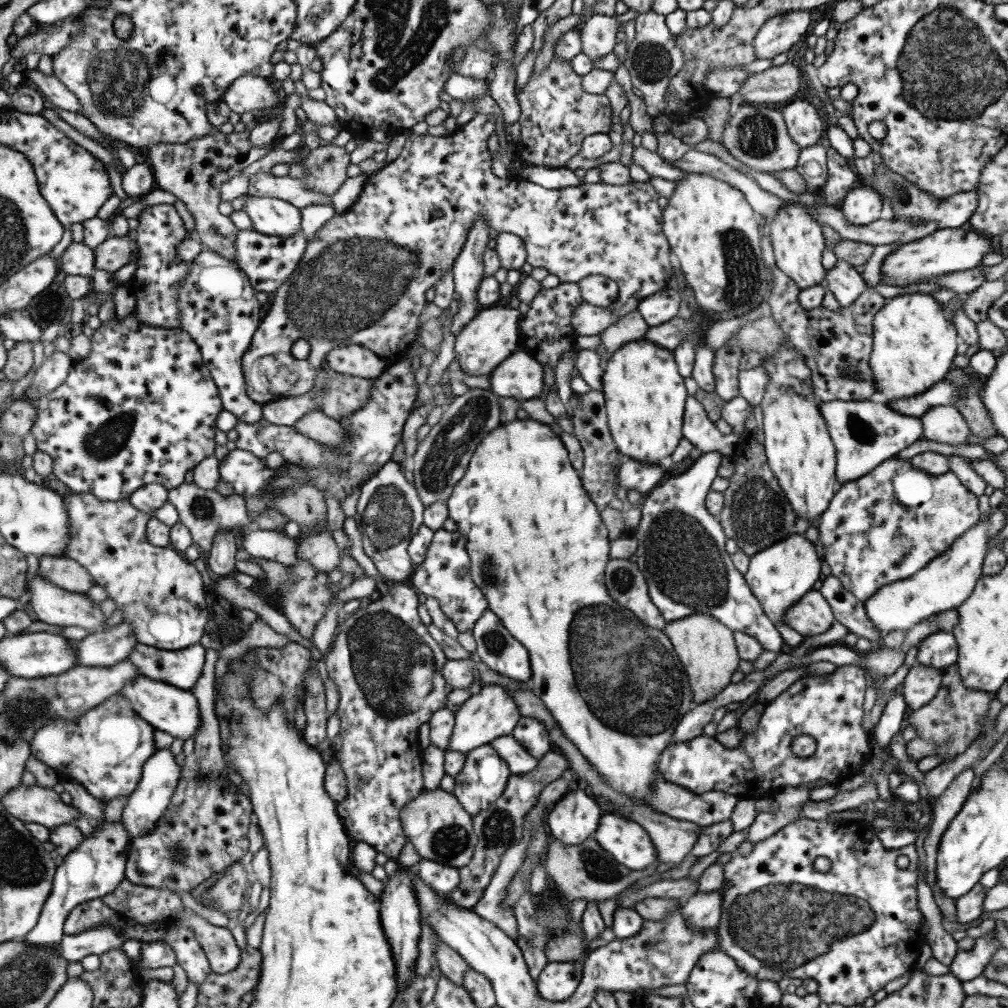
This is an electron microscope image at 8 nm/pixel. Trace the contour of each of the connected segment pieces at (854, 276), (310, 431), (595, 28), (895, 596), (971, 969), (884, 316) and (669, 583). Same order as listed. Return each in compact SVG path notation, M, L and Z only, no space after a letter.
M836 260L832 268L826 270L823 283L833 294L840 307L847 307L865 291L862 276L853 269L854 265Z
M319 410L303 414L293 428L299 433L327 445L327 447L339 447L339 444L347 442L347 431Z
M605 14L592 15L579 32L580 52L593 61L615 51L620 29L614 17Z
M999 505L996 508L991 508L991 513L988 515L988 518L980 516L980 522L976 526L973 526L969 531L963 532L962 536L955 538L953 544L951 544L946 551L941 552L939 556L930 560L927 566L920 568L907 578L881 586L864 602L865 616L867 616L869 622L871 622L881 634L895 630L905 632L911 628L911 626L918 624L919 620L925 620L929 618L929 616L934 616L937 613L949 609L957 609L957 606L962 604L971 595L975 584L978 582L977 580L979 580L979 576L982 574L982 560L986 554L987 541L1004 526L1006 521L1005 516L998 509Z
M995 930L987 932L975 940L970 950L959 950L948 967L949 974L962 983L980 976L985 966L991 961L994 952L1000 948L994 936Z
M905 293L888 299L873 315L868 363L875 377L875 392L883 394L886 403L926 391L953 368L958 336L953 323L943 317L941 306L931 295Z
M719 452L701 453L682 474L668 477L661 486L648 492L634 535L637 542L634 563L646 580L650 602L664 621L679 620L690 614L707 614L731 632L752 636L763 650L779 654L783 644L779 631L763 613L763 607L749 591L743 575L735 570L724 549L726 537L721 526L704 505L712 481L717 477L721 457Z

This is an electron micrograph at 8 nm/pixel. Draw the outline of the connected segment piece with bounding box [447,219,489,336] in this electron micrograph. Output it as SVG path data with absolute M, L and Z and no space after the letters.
M477 219L469 229L457 259L451 265L453 290L459 293L457 312L451 324L447 324L447 330L453 336L457 335L481 308L477 302L476 292L484 277L482 257L487 249L487 242L489 242L487 221Z

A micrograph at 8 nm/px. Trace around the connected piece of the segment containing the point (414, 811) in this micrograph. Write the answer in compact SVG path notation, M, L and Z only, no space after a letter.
M441 788L422 790L399 810L399 823L405 838L422 858L442 865L461 868L471 860L476 835L471 816L459 805L452 793Z

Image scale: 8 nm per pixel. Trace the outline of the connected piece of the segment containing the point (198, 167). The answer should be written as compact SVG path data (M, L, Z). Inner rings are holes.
M213 127L209 133L191 139L185 144L159 141L159 143L147 145L147 154L140 159L151 168L155 184L159 186L159 189L174 194L178 200L183 202L193 218L199 242L203 244L204 248L215 252L224 260L235 262L235 236L239 229L235 228L229 217L217 211L220 184L240 173L243 168L255 160L259 160L269 150L276 147L293 150L301 142L299 129L287 136L275 136L265 147L257 147L249 142L249 131L245 129L242 132L233 131L223 134L219 131L219 127Z

